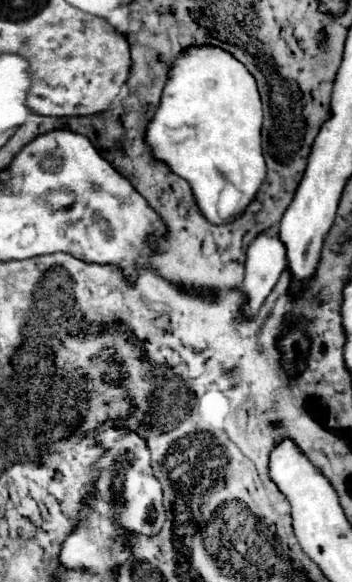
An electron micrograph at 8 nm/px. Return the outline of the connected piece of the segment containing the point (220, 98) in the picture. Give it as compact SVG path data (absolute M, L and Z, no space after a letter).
M190 45L178 53L168 73L160 105L154 113L154 119L150 119L146 125L144 143L154 159L162 161L170 171L174 171L192 185L202 215L210 223L222 223L222 217L218 213L218 199L224 185L232 183L242 193L238 207L238 211L242 211L254 199L258 187L266 177L260 129L262 129L262 101L252 73L232 53L220 47Z

